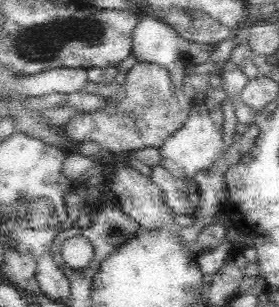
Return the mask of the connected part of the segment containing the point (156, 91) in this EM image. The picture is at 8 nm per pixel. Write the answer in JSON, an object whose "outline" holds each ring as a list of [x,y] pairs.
{"outline":[[[137,61],[128,70],[123,82],[124,98],[121,101],[109,101],[104,110],[75,113],[65,123],[64,137],[70,144],[87,141],[97,142],[103,150],[120,153],[132,152],[145,148],[157,147],[179,130],[189,118],[194,104],[182,91],[172,89],[168,69],[159,64]]]}

